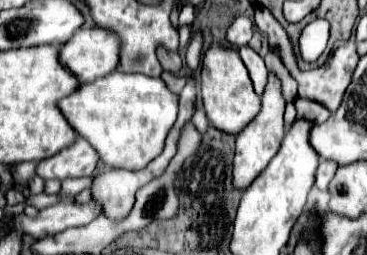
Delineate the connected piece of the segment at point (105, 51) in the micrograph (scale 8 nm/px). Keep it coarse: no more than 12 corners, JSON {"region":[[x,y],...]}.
{"region":[[81,28],[57,44],[61,66],[93,82],[117,66],[109,30]]}

